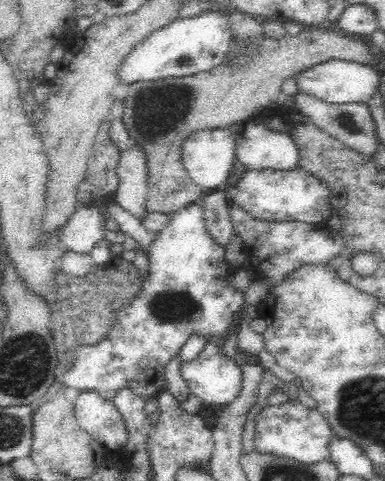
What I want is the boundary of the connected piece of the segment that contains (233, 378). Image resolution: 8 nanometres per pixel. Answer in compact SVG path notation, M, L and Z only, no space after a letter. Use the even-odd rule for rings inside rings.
M208 342L196 361L191 361L189 364L183 363L180 367L191 392L203 400L204 404L213 406L215 409L231 405L241 392L243 384L241 366L221 352L220 344Z

